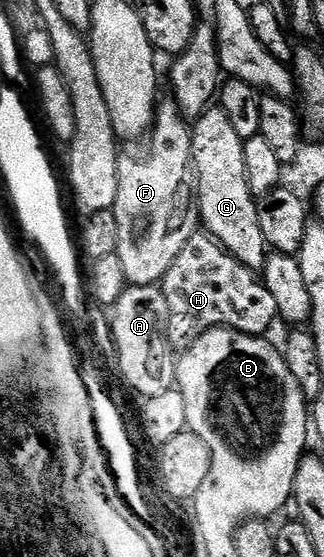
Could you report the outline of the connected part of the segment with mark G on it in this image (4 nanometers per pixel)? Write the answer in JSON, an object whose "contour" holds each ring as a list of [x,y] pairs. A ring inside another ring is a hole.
{"contour":[[[221,108],[204,111],[196,119],[190,135],[194,153],[198,217],[205,233],[215,238],[240,264],[249,270],[261,271],[266,264],[268,247],[264,232],[260,232],[258,204],[249,190],[245,174],[245,141],[236,134],[228,116]]]}

